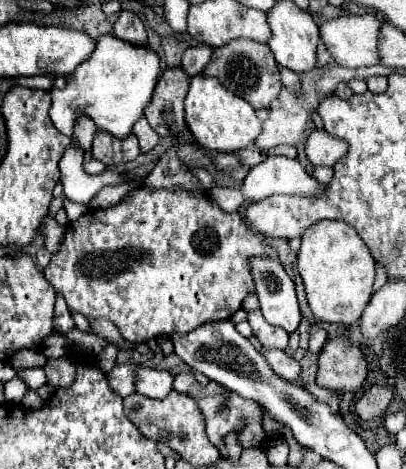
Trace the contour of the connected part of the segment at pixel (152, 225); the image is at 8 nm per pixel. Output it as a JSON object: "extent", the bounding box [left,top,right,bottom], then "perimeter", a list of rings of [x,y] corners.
{"extent":[44,187,278,343],"perimeter":[[[140,187],[128,199],[124,199],[118,205],[108,207],[108,209],[90,209],[80,219],[72,221],[68,225],[68,229],[66,229],[66,235],[64,235],[64,241],[62,241],[58,253],[52,255],[50,265],[44,269],[44,277],[50,281],[54,291],[64,297],[70,311],[82,313],[86,319],[108,319],[118,327],[118,331],[120,331],[120,335],[124,339],[128,339],[132,343],[144,343],[144,341],[160,337],[160,335],[172,335],[172,333],[184,335],[184,333],[190,333],[192,329],[196,329],[196,327],[200,327],[200,325],[204,325],[208,321],[230,319],[240,309],[244,297],[250,291],[254,291],[254,281],[252,281],[250,267],[248,267],[248,259],[252,255],[254,257],[256,255],[268,255],[268,257],[278,259],[278,253],[270,245],[266,245],[258,233],[254,233],[250,227],[246,227],[240,213],[224,213],[206,195],[190,195],[190,193],[182,191],[182,189],[174,189],[174,191],[156,189],[156,191],[150,191],[146,187]]]}

